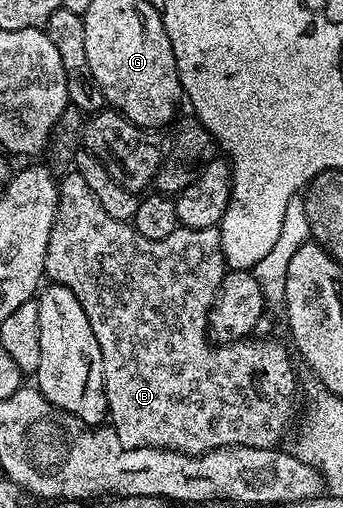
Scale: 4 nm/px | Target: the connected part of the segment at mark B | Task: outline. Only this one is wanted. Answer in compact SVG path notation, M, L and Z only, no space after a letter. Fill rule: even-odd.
M69 172L63 175L59 187L60 208L56 213L52 239L46 252L44 273L55 285L70 288L74 292L74 296L78 296L78 304L82 304L82 312L86 312L86 320L90 320L94 340L98 340L98 348L102 348L102 368L104 369L104 387L106 388L110 426L116 431L122 444L127 449L153 446L163 450L177 450L183 454L208 454L212 450L227 446L245 446L263 450L279 447L283 443L280 441L287 436L288 429L291 428L292 421L296 418L296 401L299 398L301 401L302 398L302 382L299 377L296 379L296 366L292 363L293 355L287 345L284 347L280 342L271 342L268 338L256 338L257 336L220 345L210 341L208 317L226 273L219 229L214 226L210 228L180 226L174 232L170 232L170 236L166 236L166 240L146 240L146 236L138 233L131 222L114 220L114 216L109 216L102 209L102 204L98 204L98 196L94 196L94 191L86 184L86 180L82 180L80 174Z

